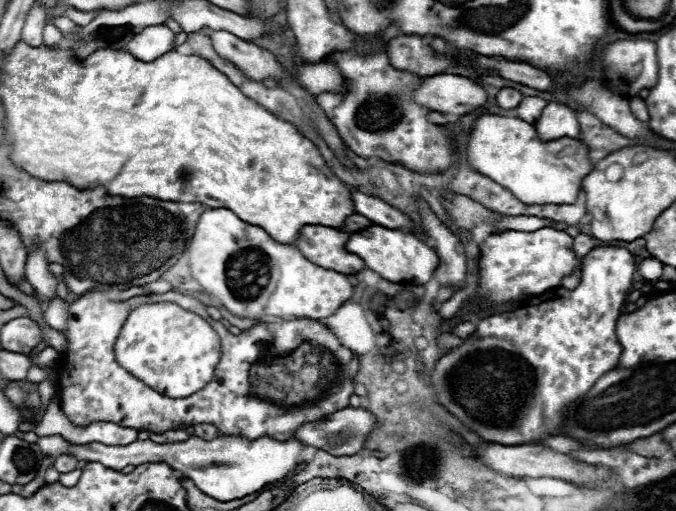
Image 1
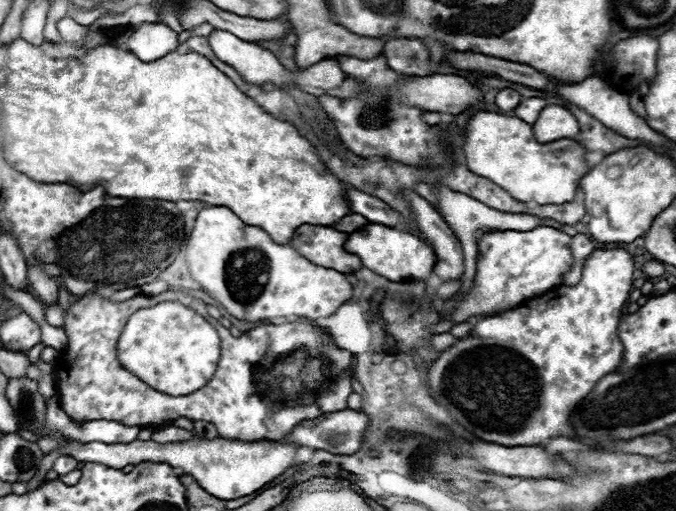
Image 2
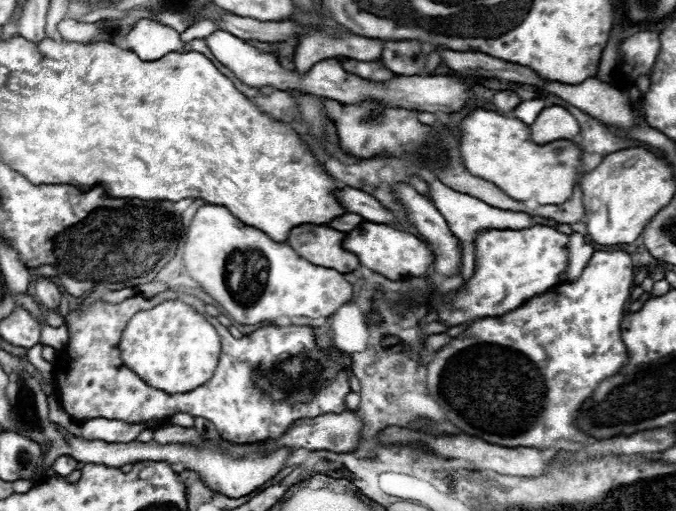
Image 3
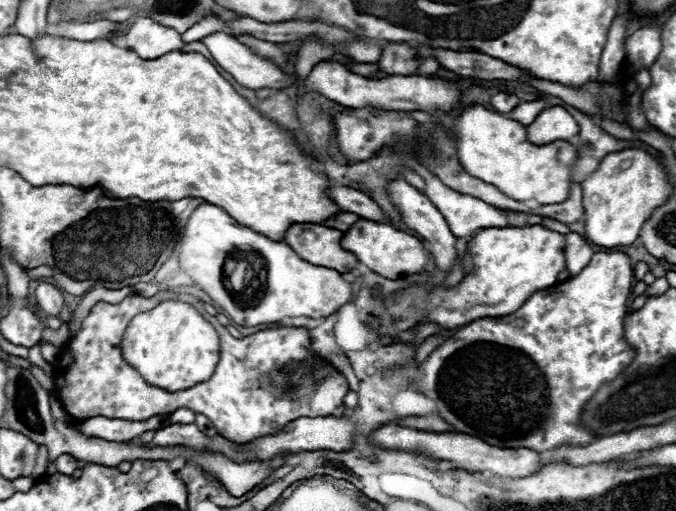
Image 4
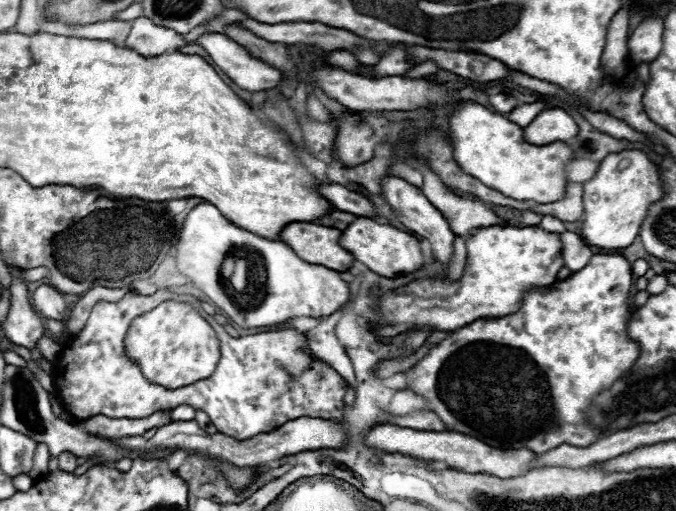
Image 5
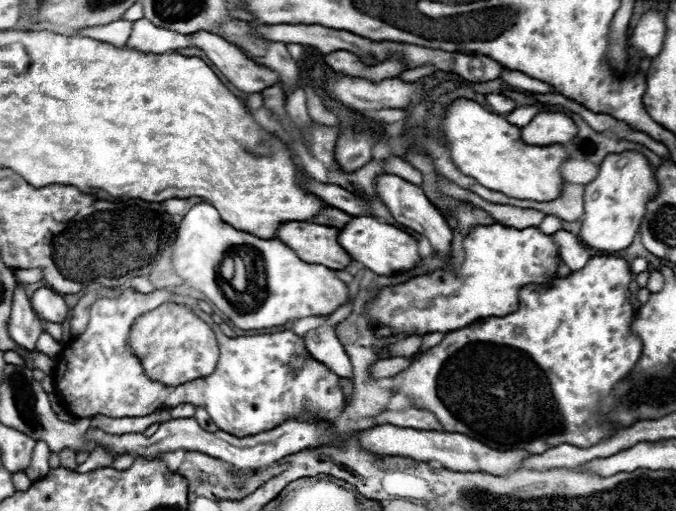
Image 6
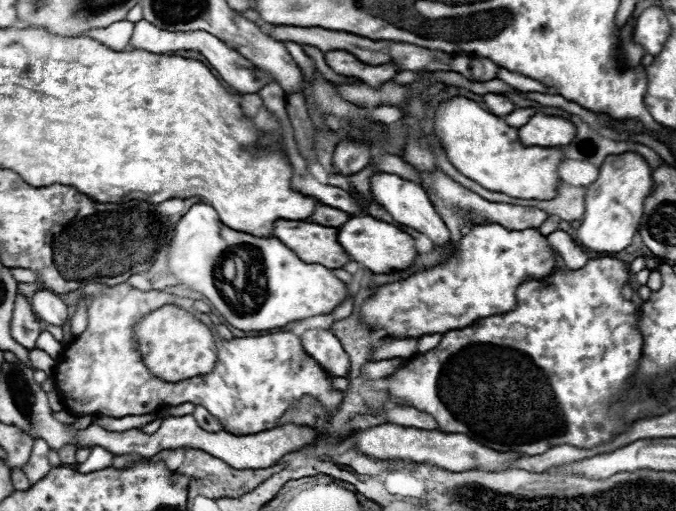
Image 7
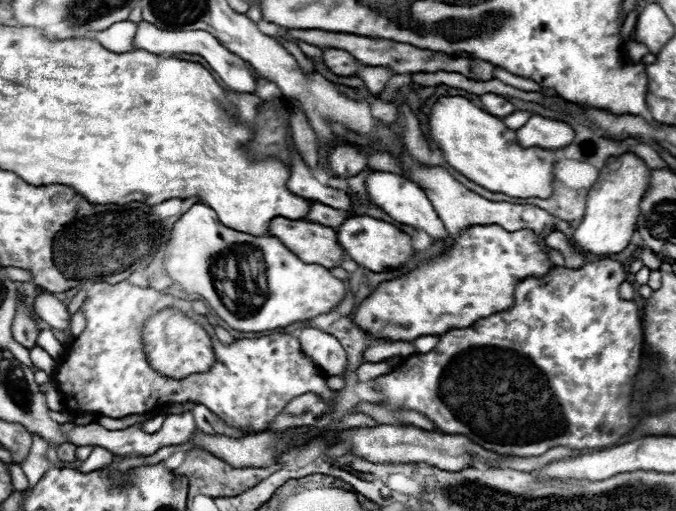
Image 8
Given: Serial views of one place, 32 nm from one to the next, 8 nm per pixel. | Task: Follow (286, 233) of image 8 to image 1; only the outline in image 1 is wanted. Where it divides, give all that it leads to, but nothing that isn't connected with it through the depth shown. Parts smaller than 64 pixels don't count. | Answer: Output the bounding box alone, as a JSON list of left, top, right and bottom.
[292,226,364,276]

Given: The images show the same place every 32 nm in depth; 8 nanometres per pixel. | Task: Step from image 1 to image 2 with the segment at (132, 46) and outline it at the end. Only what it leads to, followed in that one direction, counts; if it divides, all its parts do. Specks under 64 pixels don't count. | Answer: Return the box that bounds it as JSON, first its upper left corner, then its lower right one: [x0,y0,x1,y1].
[126,24,178,62]

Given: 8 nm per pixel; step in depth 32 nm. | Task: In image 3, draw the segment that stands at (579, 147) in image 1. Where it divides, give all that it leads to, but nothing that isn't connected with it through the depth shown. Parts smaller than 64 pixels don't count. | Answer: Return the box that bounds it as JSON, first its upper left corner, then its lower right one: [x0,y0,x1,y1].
[460,108,582,204]

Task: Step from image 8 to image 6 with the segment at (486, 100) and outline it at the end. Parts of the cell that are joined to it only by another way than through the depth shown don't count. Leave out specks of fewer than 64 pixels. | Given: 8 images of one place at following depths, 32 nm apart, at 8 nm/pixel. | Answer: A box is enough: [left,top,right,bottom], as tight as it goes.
[486,94,516,114]

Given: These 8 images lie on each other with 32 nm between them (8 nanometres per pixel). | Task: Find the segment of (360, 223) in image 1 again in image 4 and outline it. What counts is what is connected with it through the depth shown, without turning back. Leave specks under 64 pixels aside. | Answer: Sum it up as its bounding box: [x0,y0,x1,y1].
[326,212,360,232]

